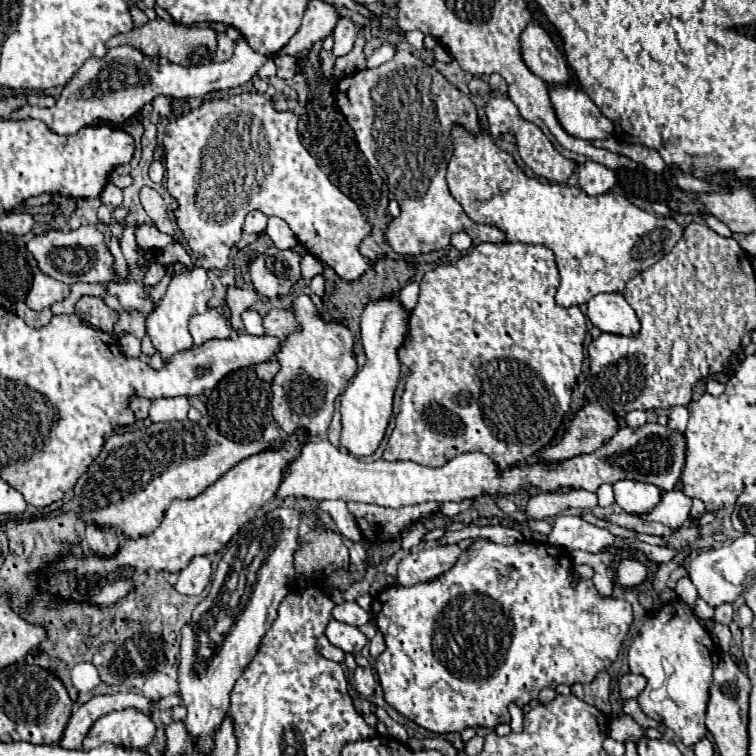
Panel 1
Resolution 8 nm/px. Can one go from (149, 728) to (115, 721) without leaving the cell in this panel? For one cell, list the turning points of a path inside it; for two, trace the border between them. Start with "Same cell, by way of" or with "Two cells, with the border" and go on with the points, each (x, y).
Same cell, by way of (131, 717)

